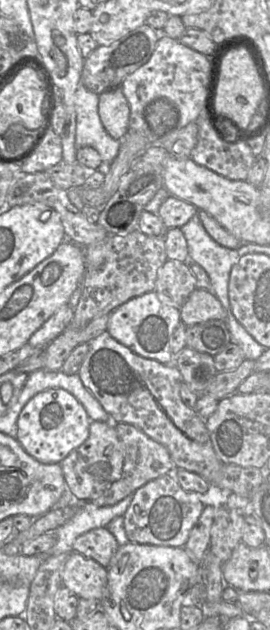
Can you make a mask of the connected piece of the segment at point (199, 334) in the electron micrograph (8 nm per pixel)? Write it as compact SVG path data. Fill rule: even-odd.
M209 320L186 328L186 345L212 356L231 344L231 335L224 321Z

